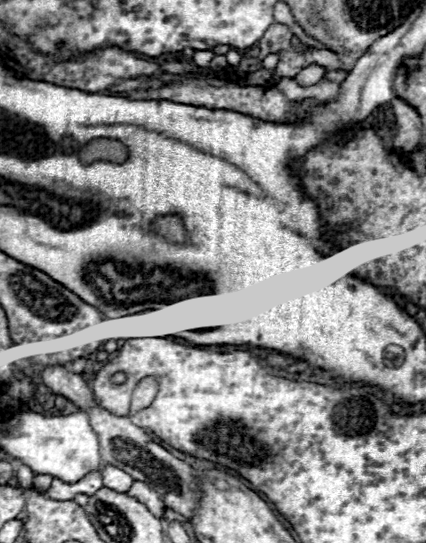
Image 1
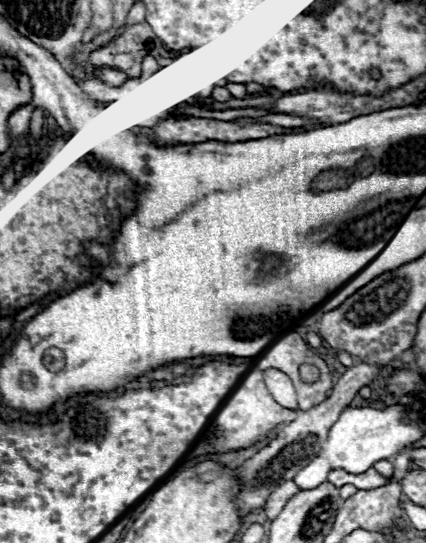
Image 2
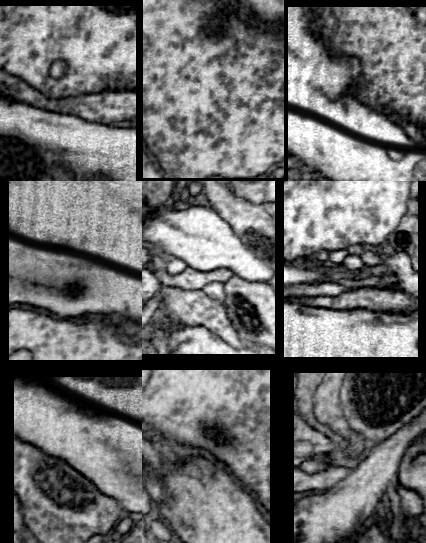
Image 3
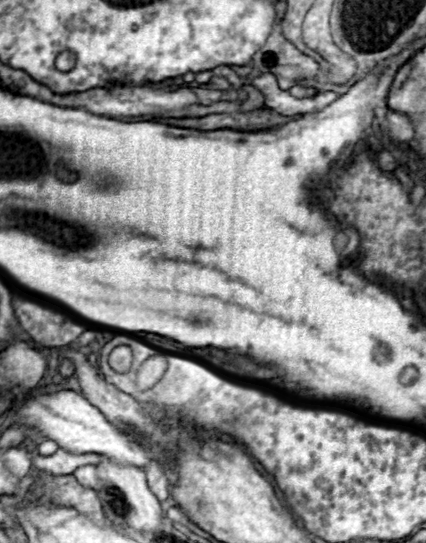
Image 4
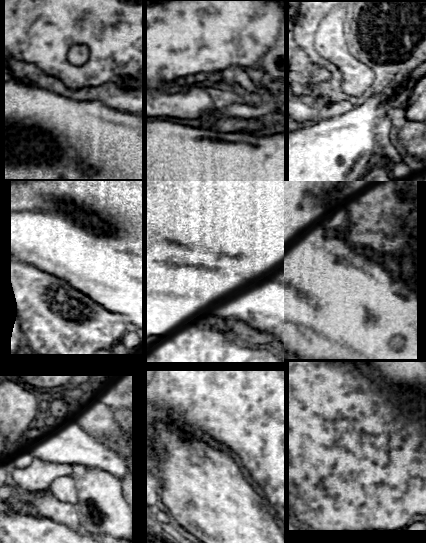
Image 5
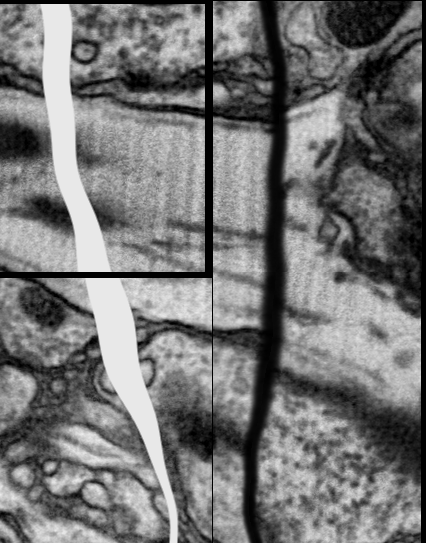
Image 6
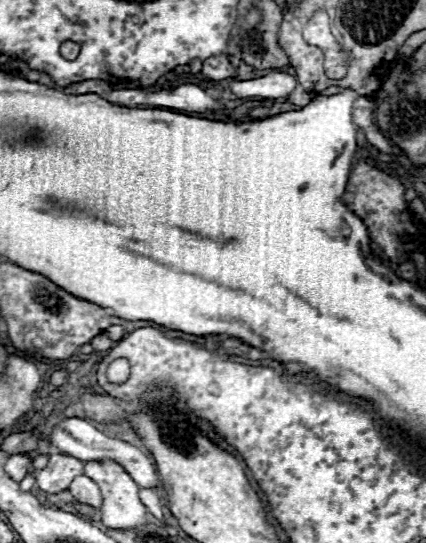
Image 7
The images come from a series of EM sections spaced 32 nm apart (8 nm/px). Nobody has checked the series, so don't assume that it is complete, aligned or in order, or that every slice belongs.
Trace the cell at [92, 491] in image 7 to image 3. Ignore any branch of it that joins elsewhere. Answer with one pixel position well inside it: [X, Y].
[216, 290]

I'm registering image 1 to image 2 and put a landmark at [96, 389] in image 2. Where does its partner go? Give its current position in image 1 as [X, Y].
[351, 384]

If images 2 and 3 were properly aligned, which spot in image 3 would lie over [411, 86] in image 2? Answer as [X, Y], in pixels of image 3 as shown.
[19, 84]

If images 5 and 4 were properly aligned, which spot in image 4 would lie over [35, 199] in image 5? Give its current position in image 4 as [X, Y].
[8, 216]

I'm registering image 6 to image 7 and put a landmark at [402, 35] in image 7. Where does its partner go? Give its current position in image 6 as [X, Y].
[391, 35]

